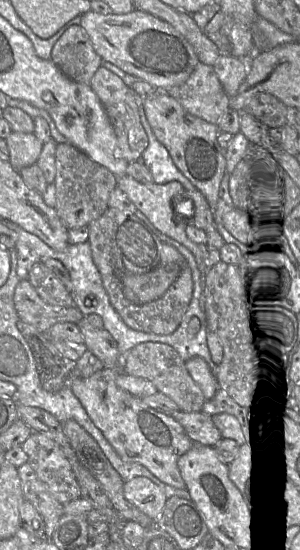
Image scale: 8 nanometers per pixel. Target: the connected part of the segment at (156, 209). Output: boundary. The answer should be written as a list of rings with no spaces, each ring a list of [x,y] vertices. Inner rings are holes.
[[[126,175],[117,178],[117,187],[120,188],[128,196],[128,198],[136,206],[136,209],[140,211],[142,214],[144,214],[144,216],[155,227],[156,230],[174,239],[175,241],[184,245],[191,251],[196,260],[196,264],[200,270],[200,276],[202,280],[202,292],[204,292],[203,278],[206,278],[208,268],[205,266],[205,263],[202,260],[200,245],[194,243],[188,238],[186,234],[187,223],[185,219],[182,218],[180,212],[180,208],[184,208],[189,205],[193,209],[194,208],[193,202],[191,199],[188,198],[178,198],[177,201],[175,202],[175,205],[173,205],[174,198],[177,196],[182,196],[185,193],[185,189],[182,186],[182,184],[180,184],[177,181],[171,181],[165,184],[155,184],[155,183],[142,184]]]

